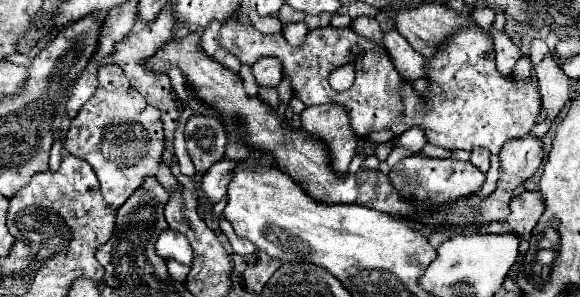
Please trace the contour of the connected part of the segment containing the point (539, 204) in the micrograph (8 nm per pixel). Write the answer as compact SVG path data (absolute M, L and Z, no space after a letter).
M521 192L511 200L511 214L507 218L509 226L521 234L525 240L529 240L533 226L537 224L539 216L543 214L543 200L537 192Z

